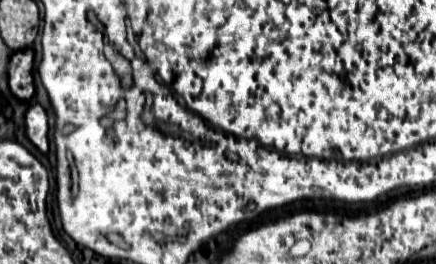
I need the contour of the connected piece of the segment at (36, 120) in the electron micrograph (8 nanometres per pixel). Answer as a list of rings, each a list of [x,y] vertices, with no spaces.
[[[34,103],[26,113],[26,135],[42,151],[48,151],[48,113],[40,103]]]

